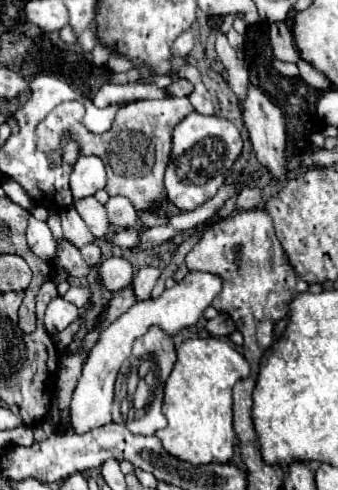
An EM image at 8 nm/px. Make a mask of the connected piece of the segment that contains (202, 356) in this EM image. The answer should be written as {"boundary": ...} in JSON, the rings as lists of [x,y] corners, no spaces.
{"boundary":[[[208,336],[183,341],[177,349],[175,367],[165,383],[163,413],[169,425],[155,433],[163,449],[195,465],[227,463],[237,445],[233,429],[233,387],[247,377],[249,363],[225,338]]]}

